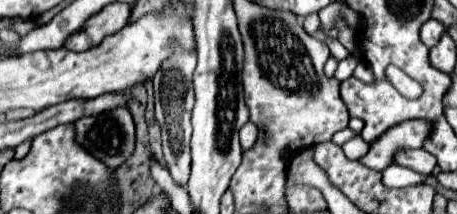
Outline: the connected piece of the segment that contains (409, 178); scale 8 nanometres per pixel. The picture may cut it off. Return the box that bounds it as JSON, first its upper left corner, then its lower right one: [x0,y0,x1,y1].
[383,164,427,188]

